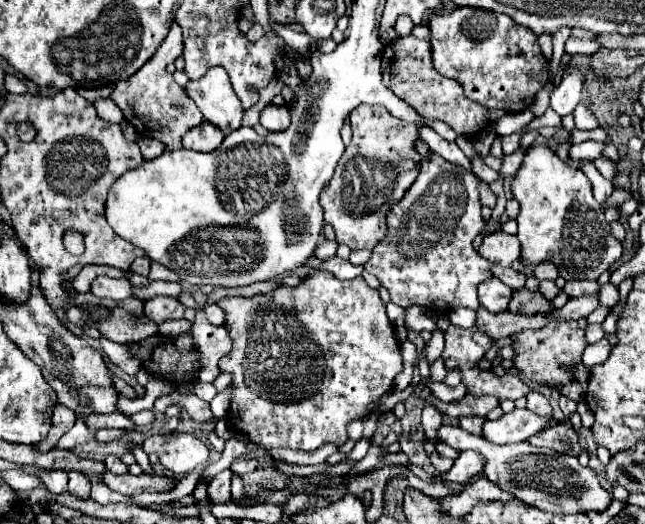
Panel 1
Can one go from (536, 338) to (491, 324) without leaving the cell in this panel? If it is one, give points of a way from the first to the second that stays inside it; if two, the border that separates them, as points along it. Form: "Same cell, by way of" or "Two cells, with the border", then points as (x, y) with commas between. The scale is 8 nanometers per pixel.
Two cells, with the border (510, 336), (513, 335), (513, 332), (520, 332), (527, 328), (543, 329), (548, 324), (549, 317)

